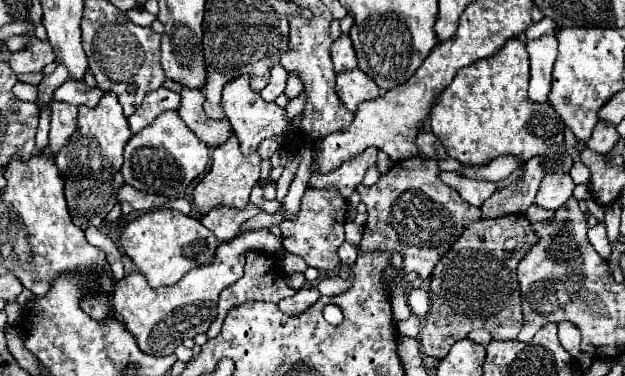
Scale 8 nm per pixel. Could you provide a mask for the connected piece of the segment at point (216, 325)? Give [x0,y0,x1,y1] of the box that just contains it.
[206,251,296,337]

